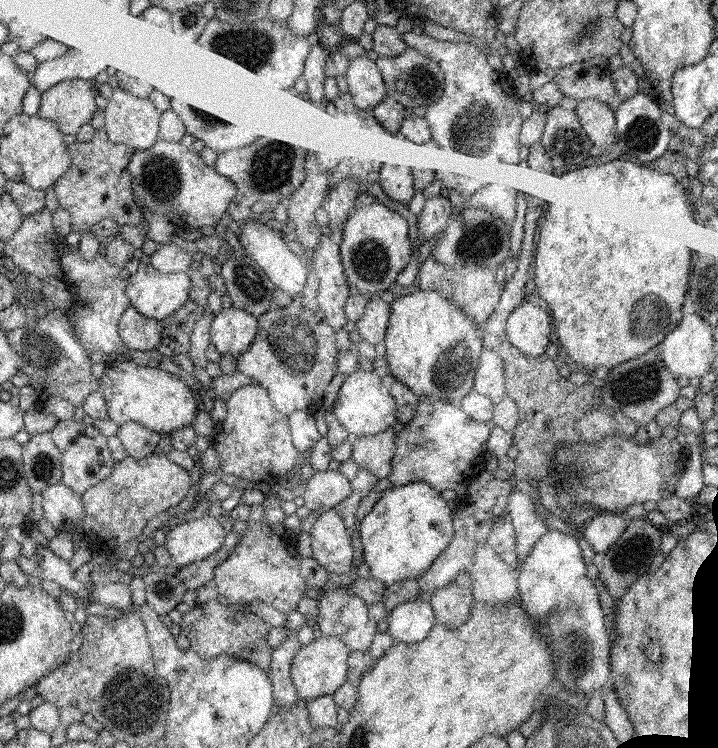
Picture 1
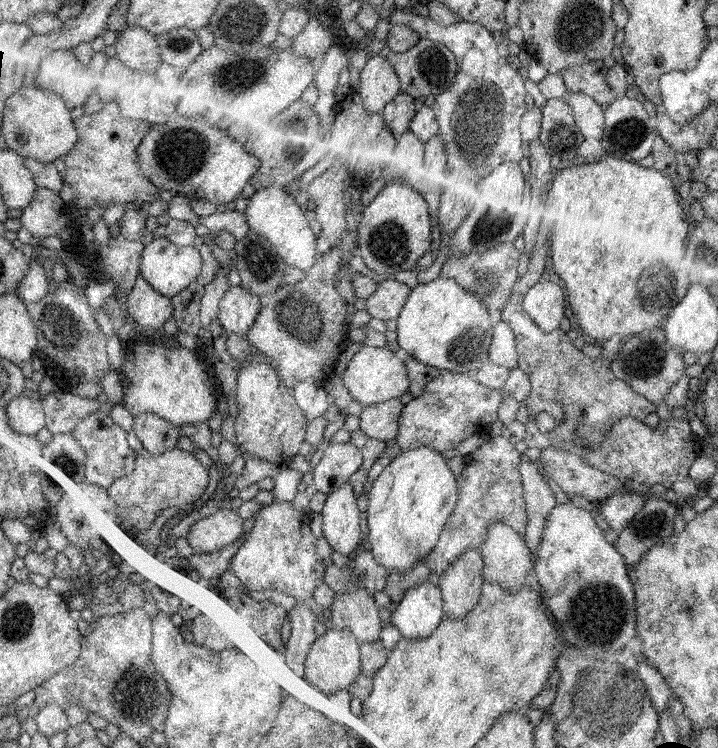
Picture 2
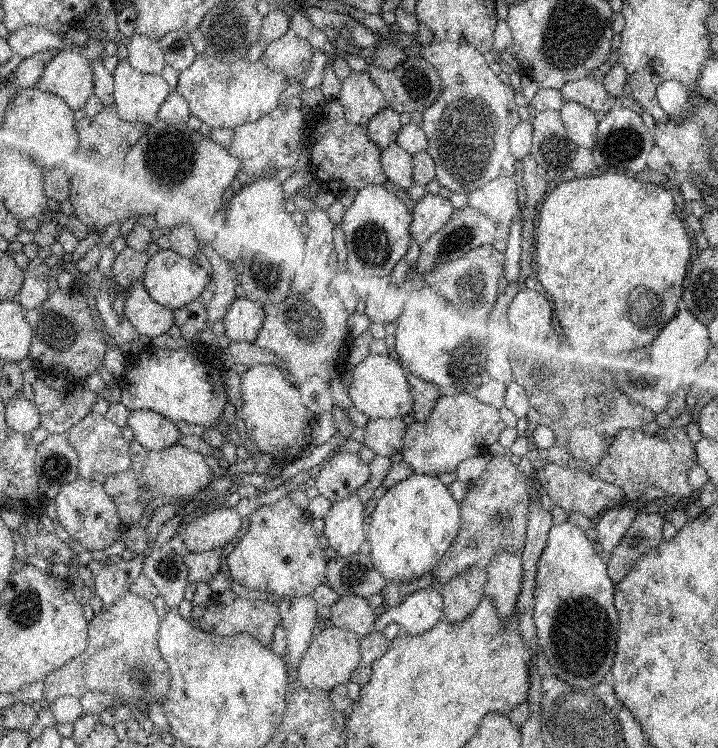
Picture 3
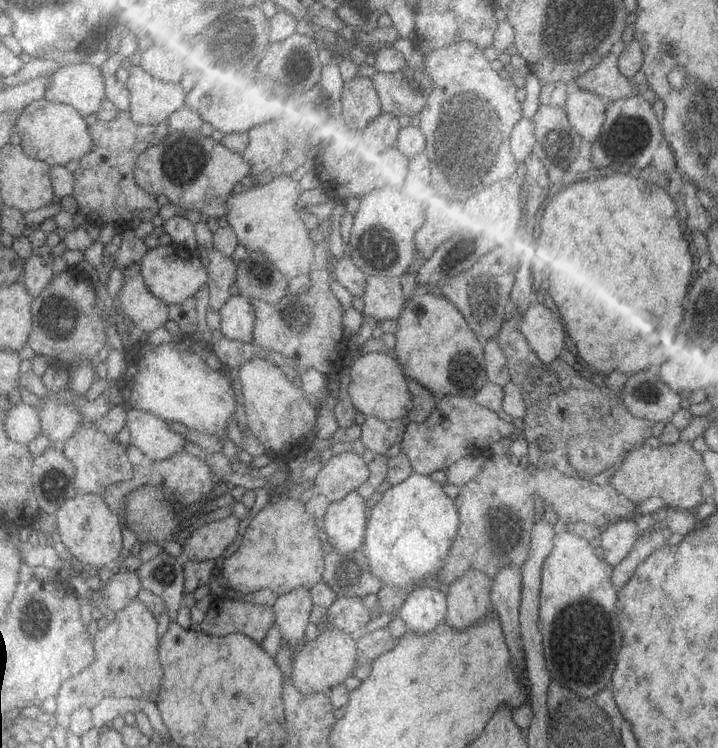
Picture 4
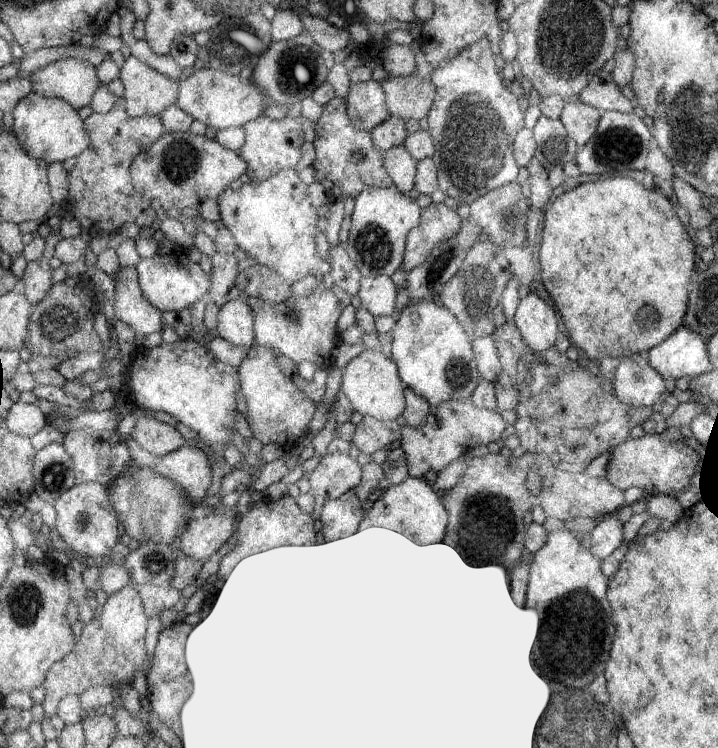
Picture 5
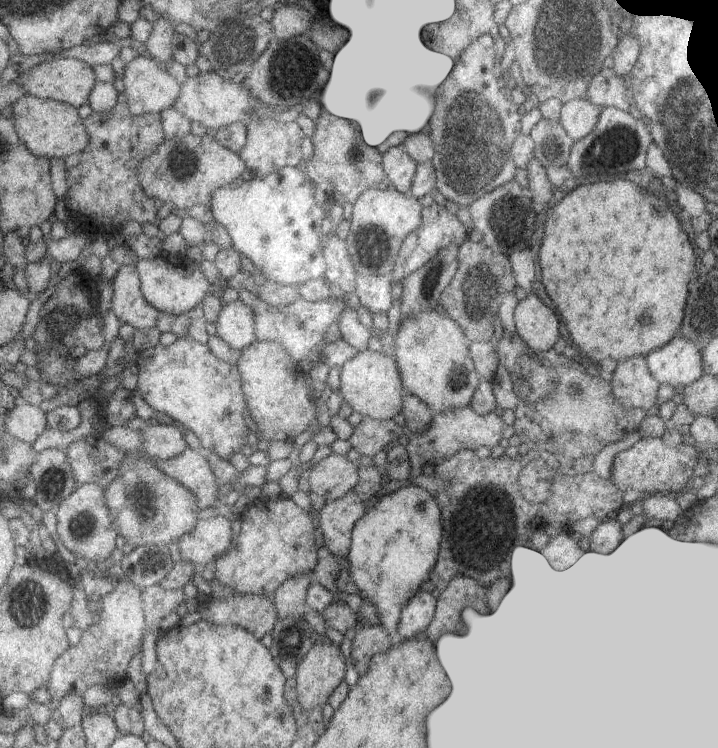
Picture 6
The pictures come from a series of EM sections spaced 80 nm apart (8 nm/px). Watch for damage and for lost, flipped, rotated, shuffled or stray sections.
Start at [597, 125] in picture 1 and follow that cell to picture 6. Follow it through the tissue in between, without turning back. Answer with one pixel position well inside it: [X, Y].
[578, 118]

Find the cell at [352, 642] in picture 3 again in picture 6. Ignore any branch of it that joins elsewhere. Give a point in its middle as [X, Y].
[320, 674]

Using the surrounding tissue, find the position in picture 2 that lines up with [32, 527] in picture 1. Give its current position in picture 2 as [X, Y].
[44, 530]

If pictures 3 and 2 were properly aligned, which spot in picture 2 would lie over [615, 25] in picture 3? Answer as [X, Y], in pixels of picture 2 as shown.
[618, 17]

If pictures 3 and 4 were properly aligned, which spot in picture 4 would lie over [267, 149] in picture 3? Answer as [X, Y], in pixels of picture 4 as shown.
[277, 154]

